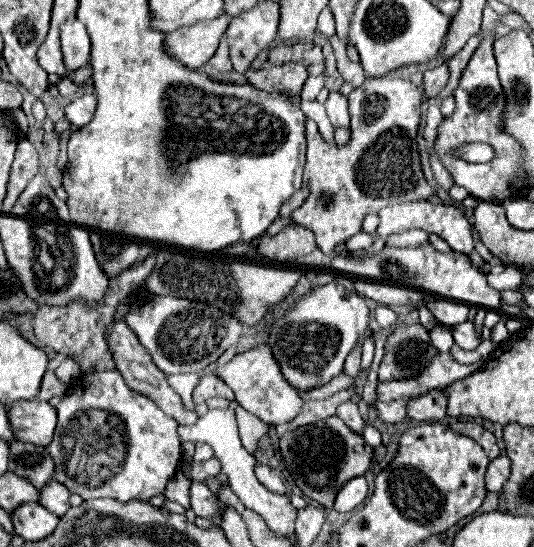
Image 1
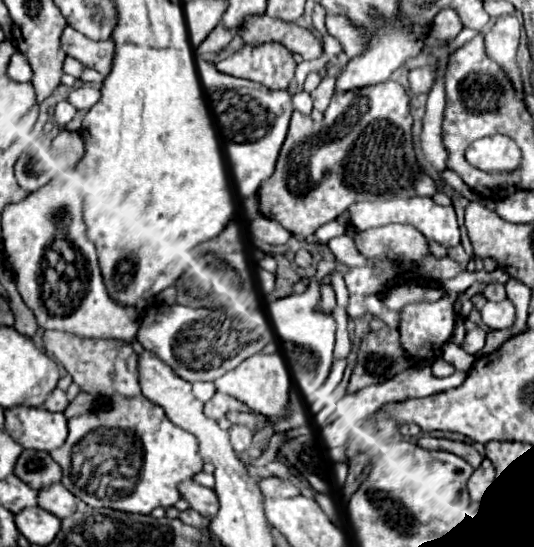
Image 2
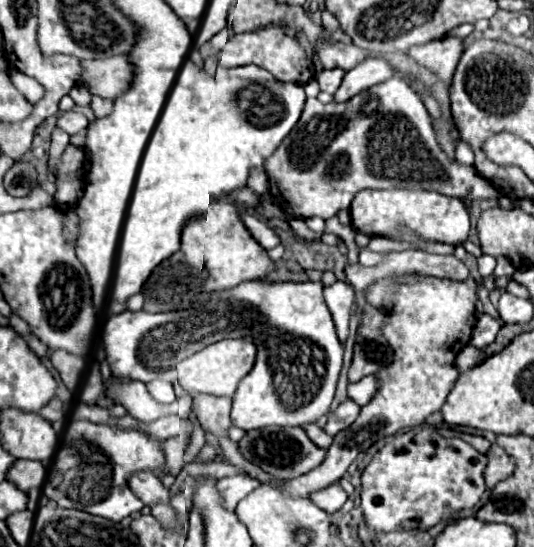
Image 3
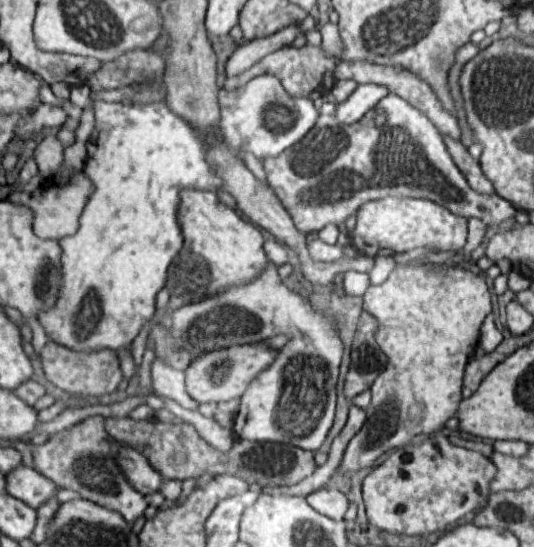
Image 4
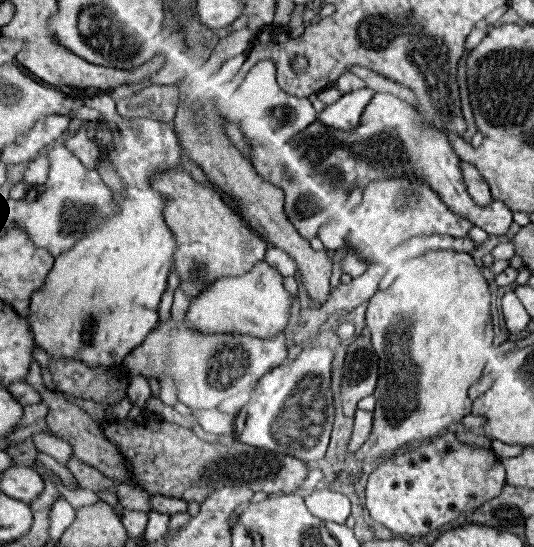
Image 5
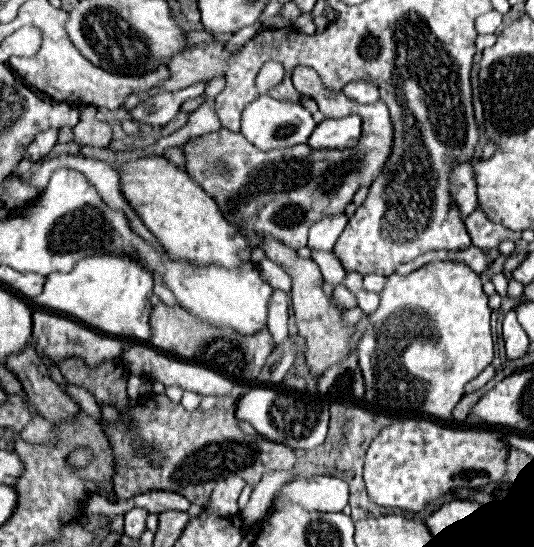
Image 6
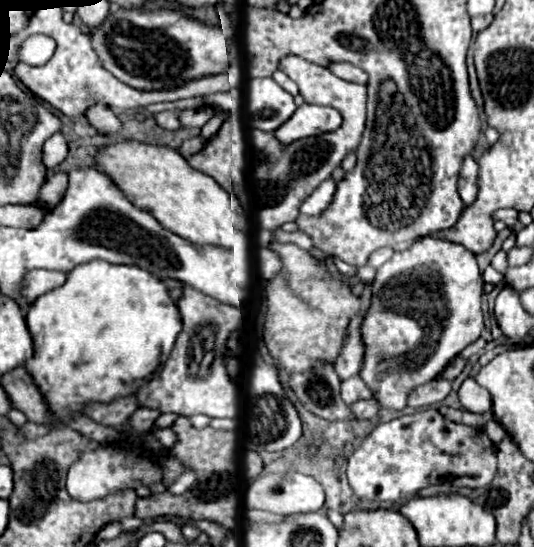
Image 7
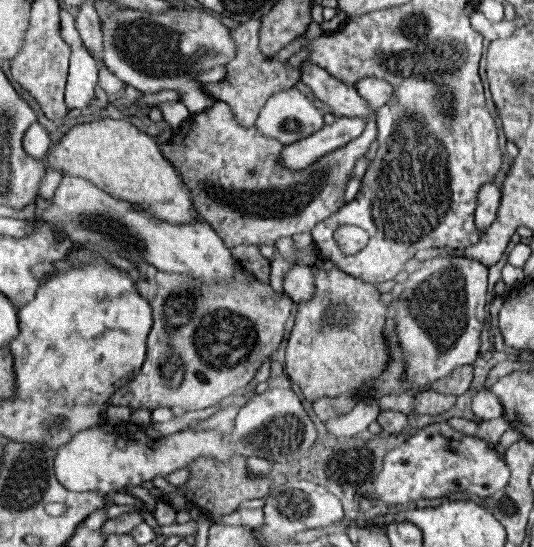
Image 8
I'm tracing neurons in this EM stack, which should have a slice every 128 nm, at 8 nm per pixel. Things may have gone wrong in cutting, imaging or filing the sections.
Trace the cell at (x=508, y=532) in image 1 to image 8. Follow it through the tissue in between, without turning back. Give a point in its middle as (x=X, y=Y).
(x=456, y=530)

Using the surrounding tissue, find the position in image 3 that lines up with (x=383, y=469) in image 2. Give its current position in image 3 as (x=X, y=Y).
(x=390, y=452)

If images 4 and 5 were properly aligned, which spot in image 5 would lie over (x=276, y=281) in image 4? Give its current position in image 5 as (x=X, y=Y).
(x=280, y=285)

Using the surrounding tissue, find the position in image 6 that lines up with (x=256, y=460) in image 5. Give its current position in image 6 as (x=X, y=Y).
(x=256, y=444)

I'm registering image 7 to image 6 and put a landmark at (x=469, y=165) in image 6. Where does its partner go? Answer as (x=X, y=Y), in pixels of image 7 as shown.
(x=459, y=147)

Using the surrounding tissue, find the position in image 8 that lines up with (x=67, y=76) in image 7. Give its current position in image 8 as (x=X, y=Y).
(x=58, y=64)

